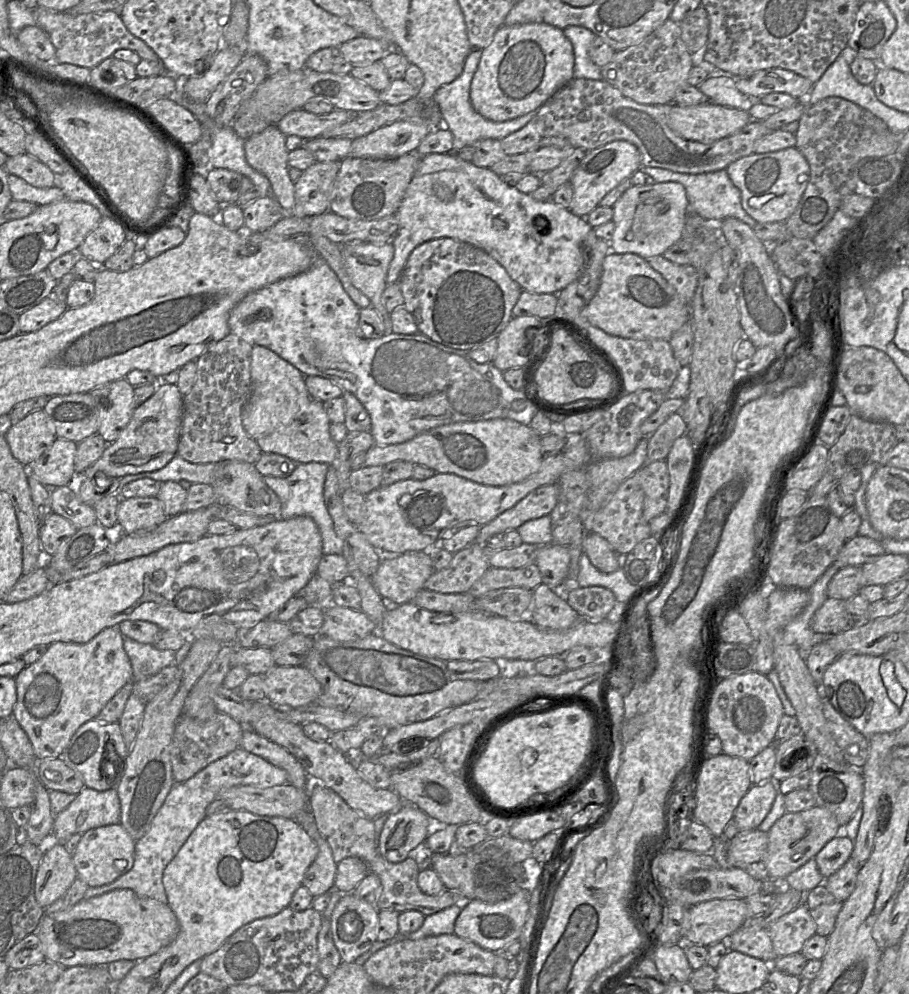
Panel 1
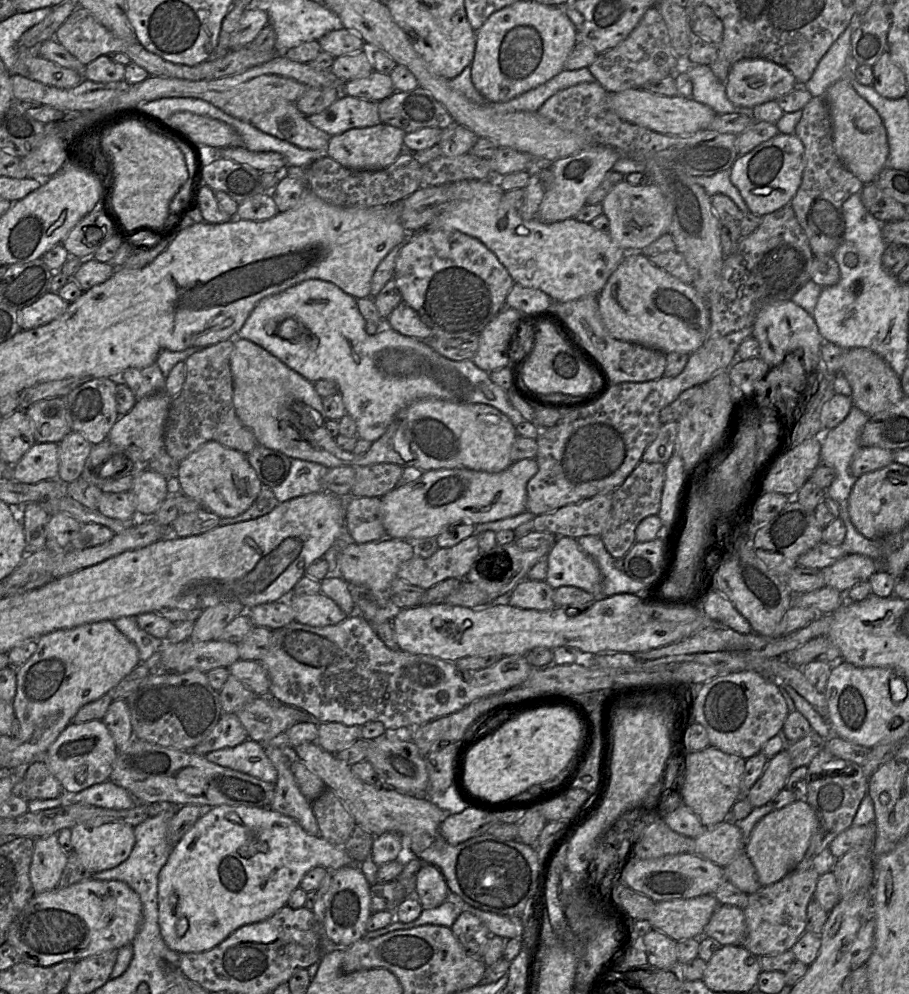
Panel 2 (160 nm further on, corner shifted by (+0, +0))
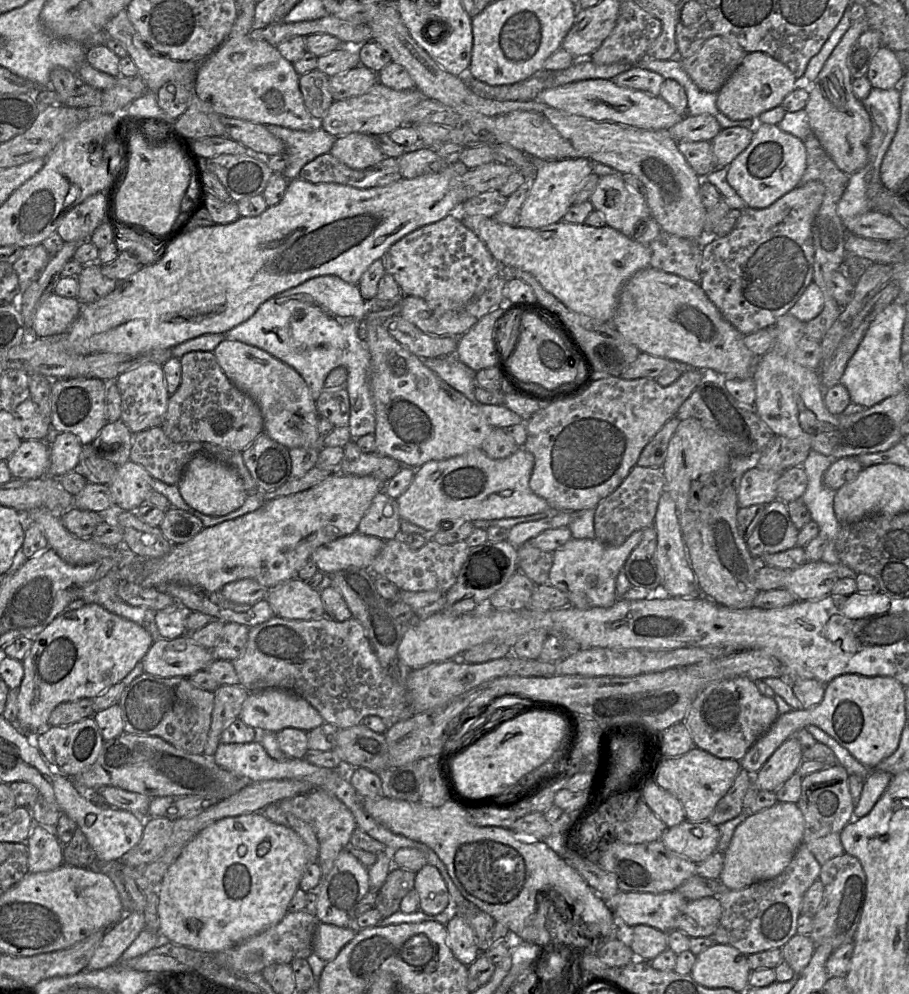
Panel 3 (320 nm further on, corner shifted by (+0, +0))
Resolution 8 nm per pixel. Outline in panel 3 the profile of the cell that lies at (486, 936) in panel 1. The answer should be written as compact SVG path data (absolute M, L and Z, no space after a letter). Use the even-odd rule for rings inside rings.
M454 915L446 924L446 929L448 944L454 956L462 964L469 966L481 953L471 926L462 916Z

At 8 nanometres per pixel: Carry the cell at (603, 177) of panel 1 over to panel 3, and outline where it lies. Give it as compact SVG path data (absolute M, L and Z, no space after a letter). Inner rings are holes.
M530 157L535 166L535 175L529 179L530 190L518 216L518 227L538 229L563 220L573 205L573 196L583 181L593 173L594 163L586 158L542 160Z

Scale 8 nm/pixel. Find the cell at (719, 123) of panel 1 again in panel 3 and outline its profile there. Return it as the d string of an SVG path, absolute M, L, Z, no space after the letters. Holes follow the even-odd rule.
M588 79L548 88L540 92L534 100L568 114L647 130L669 130L684 117L676 113L661 97L620 87L611 79Z

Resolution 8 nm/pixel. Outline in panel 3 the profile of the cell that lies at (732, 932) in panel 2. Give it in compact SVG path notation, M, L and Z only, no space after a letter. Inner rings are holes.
M715 897L689 901L676 919L676 929L692 937L711 937L719 926L722 907Z

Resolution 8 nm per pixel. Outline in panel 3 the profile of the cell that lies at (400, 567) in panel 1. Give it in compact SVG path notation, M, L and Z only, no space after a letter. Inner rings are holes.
M359 532L338 538L316 549L311 556L318 570L332 575L349 567L370 569L385 541Z

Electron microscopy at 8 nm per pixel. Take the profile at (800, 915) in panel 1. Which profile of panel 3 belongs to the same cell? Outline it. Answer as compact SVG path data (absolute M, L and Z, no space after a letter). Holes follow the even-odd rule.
M802 843L789 865L778 876L754 883L741 890L722 890L715 896L722 907L722 916L711 937L714 943L737 948L745 955L782 948L797 934L797 921L806 891L819 879L821 865Z

